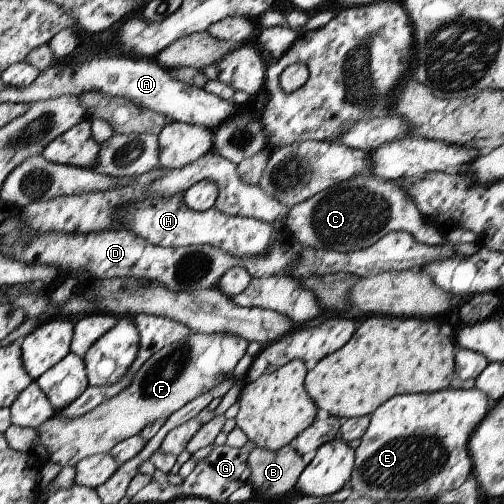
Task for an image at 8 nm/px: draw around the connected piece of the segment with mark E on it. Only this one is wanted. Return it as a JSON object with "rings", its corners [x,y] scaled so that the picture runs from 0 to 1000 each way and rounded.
{"rings":[[[889,768],[873,778],[780,786],[734,823],[734,841],[718,863],[714,883],[704,891],[702,933],[694,952],[702,984],[742,996],[849,996],[865,990],[877,976],[913,968],[938,937],[929,875],[948,841],[964,829],[968,815],[968,786],[940,768],[929,774]]]}

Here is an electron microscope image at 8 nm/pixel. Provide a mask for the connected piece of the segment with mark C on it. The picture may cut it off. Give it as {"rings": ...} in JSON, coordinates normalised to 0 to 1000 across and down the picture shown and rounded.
{"rings":[[[710,345],[581,409],[567,433],[567,454],[567,466],[587,472],[599,488],[667,500],[730,492],[778,458],[813,460],[849,488],[891,484],[877,462],[849,448],[821,397],[790,361],[726,345]]]}

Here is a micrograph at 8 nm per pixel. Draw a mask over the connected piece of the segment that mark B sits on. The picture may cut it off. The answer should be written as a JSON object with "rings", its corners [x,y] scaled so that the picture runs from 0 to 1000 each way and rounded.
{"rings":[[[575,883],[540,897],[528,889],[504,887],[492,905],[492,925],[498,929],[494,958],[504,968],[508,980],[528,980],[542,990],[585,978],[585,964],[591,946],[599,940],[607,921],[603,909]]]}

